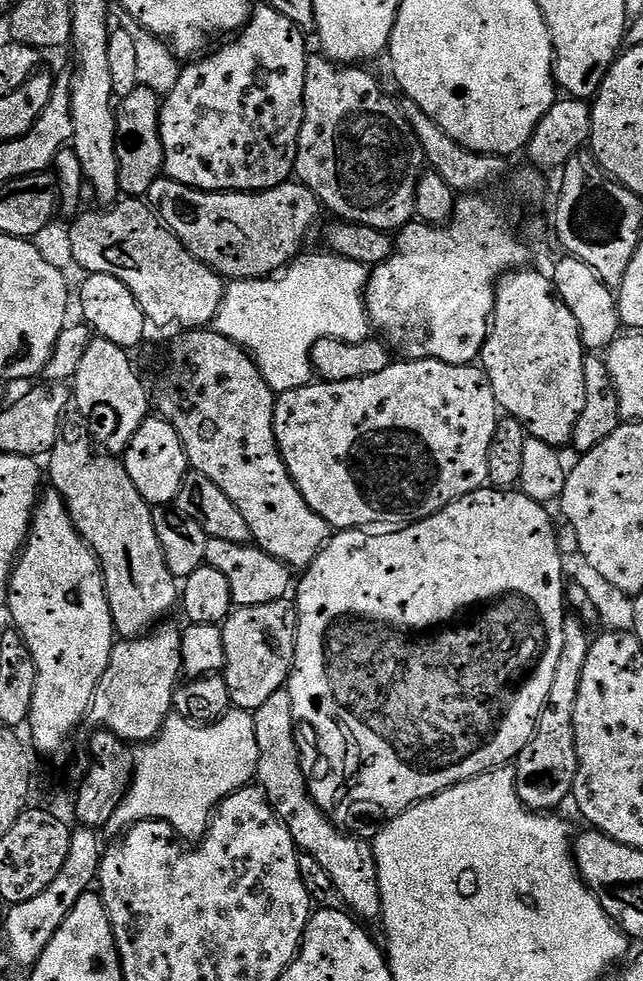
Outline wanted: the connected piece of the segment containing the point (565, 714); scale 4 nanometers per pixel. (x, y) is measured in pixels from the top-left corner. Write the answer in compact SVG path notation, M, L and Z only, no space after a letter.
M572 618L565 619L564 641L562 642L562 655L558 658L558 666L554 669L554 682L550 686L550 694L546 706L536 723L534 734L530 742L518 753L514 761L516 770L516 789L518 798L531 812L541 814L551 813L564 799L572 796L572 788L576 785L576 771L578 758L576 757L576 739L574 738L574 706L578 702L578 686L582 680L582 666L586 666L586 654L590 643L590 635Z

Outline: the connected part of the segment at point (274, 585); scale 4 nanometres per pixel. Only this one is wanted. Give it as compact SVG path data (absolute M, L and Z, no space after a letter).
M210 538L206 542L204 563L220 571L226 577L226 582L230 582L230 594L236 608L266 606L266 602L278 602L285 599L294 588L293 569L278 558L266 554L252 542L239 544L222 542L222 538Z

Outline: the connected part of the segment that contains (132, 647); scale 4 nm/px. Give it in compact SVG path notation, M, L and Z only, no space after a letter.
M161 623L145 635L124 638L113 643L110 662L98 682L90 709L90 720L96 723L97 729L112 732L125 742L139 746L155 740L157 734L162 730L166 718L173 715L172 699L182 680L184 663L180 649L181 629L179 627L176 629L174 625L168 623Z

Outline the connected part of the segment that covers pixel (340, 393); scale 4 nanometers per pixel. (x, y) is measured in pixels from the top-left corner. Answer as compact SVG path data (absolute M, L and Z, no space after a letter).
M405 360L388 365L382 374L370 374L370 378L354 378L350 382L310 382L301 388L277 395L274 410L274 434L280 457L286 462L286 470L290 478L298 486L302 498L333 530L368 530L371 524L380 526L400 526L405 522L424 520L441 512L458 498L485 487L488 479L488 455L490 442L494 438L494 430L498 419L498 405L494 398L494 390L490 386L490 378L484 373L483 367L471 364L451 364L437 360Z

